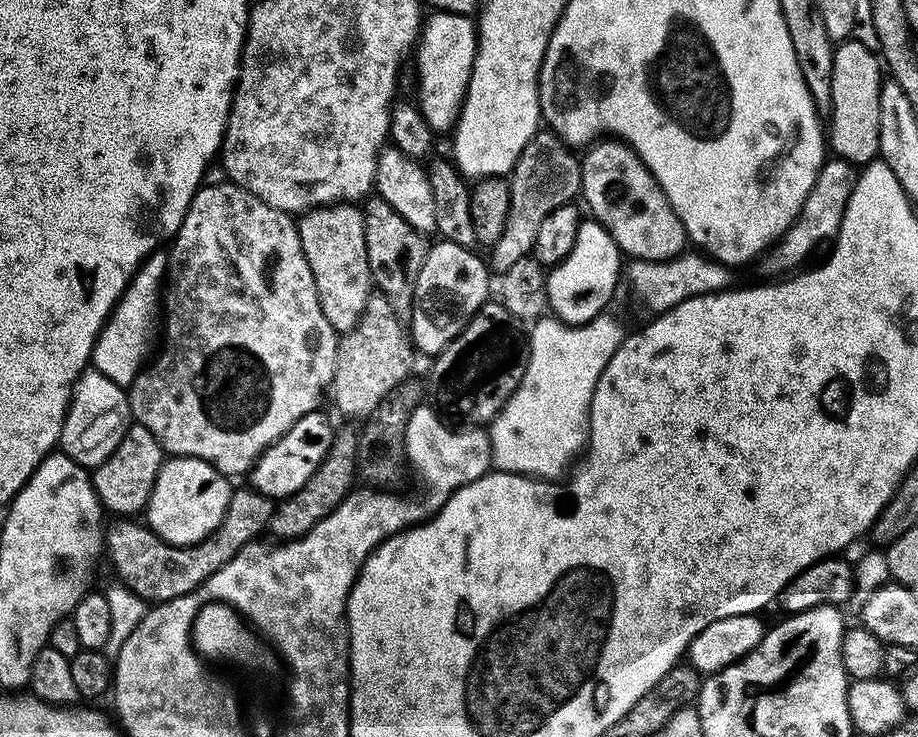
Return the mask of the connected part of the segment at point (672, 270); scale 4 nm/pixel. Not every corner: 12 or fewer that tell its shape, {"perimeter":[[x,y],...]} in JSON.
{"perimeter":[[683,252],[632,260],[626,282],[652,314],[727,291],[729,265]]}

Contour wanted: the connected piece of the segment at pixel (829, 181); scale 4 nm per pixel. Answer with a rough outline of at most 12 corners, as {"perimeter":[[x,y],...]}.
{"perimeter":[[825,159],[796,221],[758,265],[795,273],[840,233],[857,165]]}

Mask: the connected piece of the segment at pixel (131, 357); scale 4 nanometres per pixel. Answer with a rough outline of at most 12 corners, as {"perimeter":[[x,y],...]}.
{"perimeter":[[146,257],[102,326],[90,364],[132,384],[162,328],[168,257]]}

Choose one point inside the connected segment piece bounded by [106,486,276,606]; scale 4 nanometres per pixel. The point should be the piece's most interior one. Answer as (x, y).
(156, 571)

